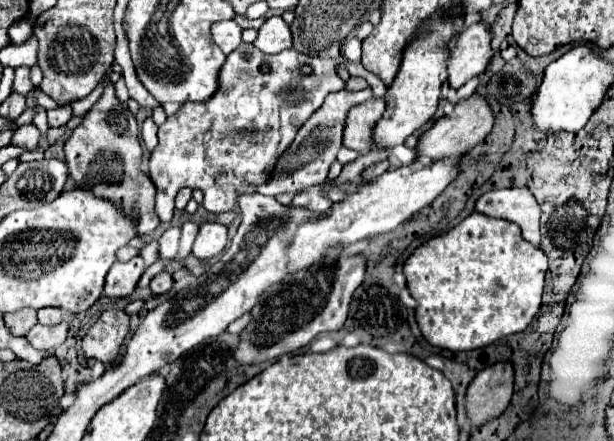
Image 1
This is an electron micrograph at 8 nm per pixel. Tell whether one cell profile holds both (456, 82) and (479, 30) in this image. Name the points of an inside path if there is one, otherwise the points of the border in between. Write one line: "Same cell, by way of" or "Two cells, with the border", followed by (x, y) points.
Same cell, by way of (467, 37)

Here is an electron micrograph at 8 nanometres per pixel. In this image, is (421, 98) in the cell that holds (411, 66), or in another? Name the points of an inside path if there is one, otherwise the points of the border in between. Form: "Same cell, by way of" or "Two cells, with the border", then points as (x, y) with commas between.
Same cell, by way of (422, 82)

